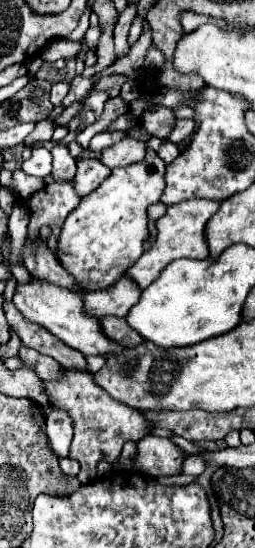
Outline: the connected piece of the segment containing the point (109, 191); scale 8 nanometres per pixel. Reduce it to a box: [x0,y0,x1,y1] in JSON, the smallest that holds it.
[59,150,165,292]

